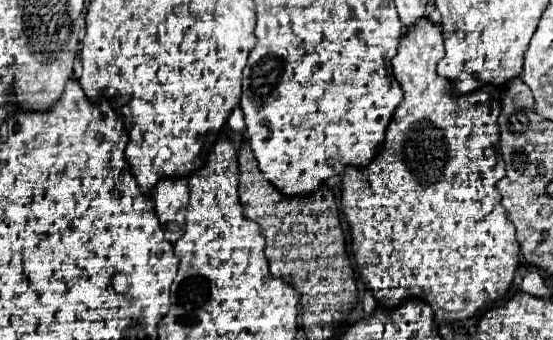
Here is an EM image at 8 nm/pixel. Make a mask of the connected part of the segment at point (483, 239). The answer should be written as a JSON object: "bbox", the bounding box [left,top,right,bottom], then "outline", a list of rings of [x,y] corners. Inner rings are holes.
{"bbox":[341,18,519,324],"outline":[[[421,18],[421,22],[413,28],[409,28],[409,34],[405,34],[401,38],[399,52],[393,58],[393,74],[395,74],[395,80],[399,82],[405,98],[393,114],[393,120],[391,120],[391,124],[387,128],[387,134],[385,134],[385,144],[383,144],[381,152],[375,156],[375,160],[369,166],[365,166],[365,168],[347,168],[347,172],[343,176],[343,190],[341,190],[341,208],[343,208],[343,214],[345,214],[345,218],[349,222],[349,228],[351,228],[351,238],[353,238],[351,248],[353,248],[357,268],[359,268],[359,276],[363,278],[365,286],[373,292],[375,300],[387,310],[401,306],[409,298],[423,300],[425,304],[429,304],[433,308],[437,324],[469,320],[479,310],[483,310],[489,304],[505,298],[507,292],[509,292],[509,286],[513,282],[515,270],[519,266],[519,246],[517,246],[517,240],[515,240],[515,226],[507,220],[505,208],[501,206],[501,194],[497,190],[497,182],[505,176],[505,168],[495,168],[495,164],[501,160],[501,154],[499,154],[499,126],[497,126],[497,116],[499,116],[499,108],[501,108],[499,88],[485,86],[485,88],[481,88],[477,92],[471,92],[471,94],[465,94],[465,96],[453,96],[451,82],[449,80],[445,82],[445,78],[441,78],[435,72],[435,66],[441,58],[443,58],[441,28],[431,24],[429,18]]]}

